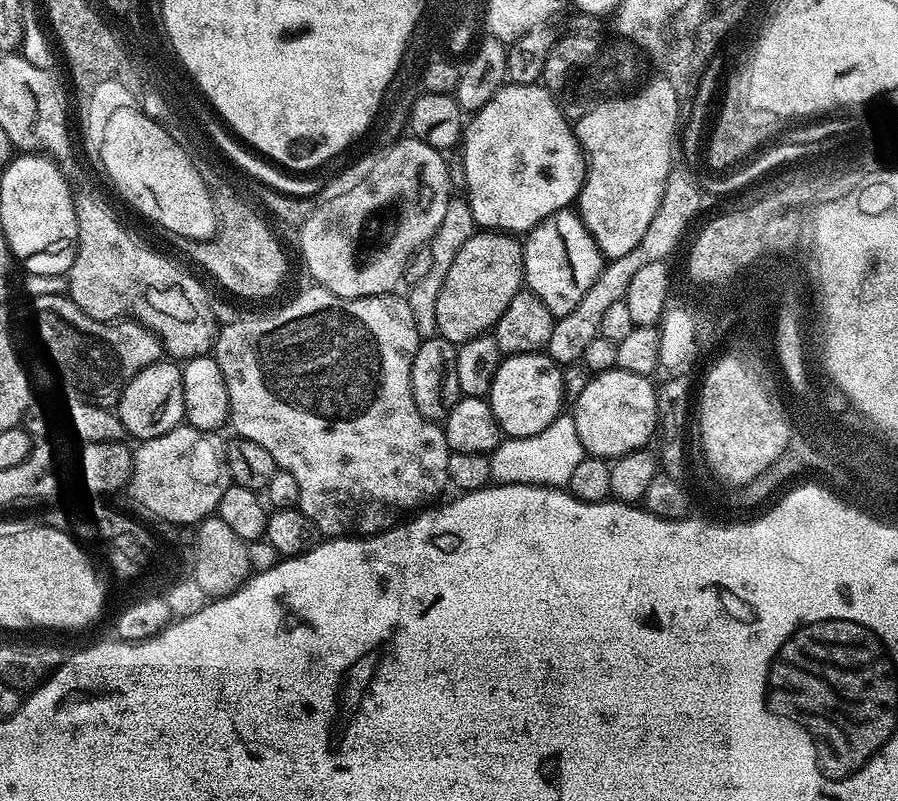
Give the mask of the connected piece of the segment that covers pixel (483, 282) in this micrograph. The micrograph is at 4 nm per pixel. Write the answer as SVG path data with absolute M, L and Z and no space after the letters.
M477 230L466 246L458 250L450 271L446 273L446 282L442 282L442 290L438 290L438 335L459 346L495 329L498 318L506 314L506 306L514 302L524 287L523 243L512 234Z

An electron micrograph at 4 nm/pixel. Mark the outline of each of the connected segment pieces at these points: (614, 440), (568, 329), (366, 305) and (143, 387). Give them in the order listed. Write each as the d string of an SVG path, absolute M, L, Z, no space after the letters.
M615 367L603 374L591 377L575 401L576 409L571 409L574 426L578 430L578 438L586 449L587 455L605 458L619 458L649 447L648 439L654 436L654 425L657 423L656 402L654 399L654 384L648 376L631 375L624 368Z
M664 204L664 212L660 212L660 216L654 214L654 222L650 222L650 226L646 226L646 234L642 234L642 242L638 242L638 246L634 246L634 250L630 250L630 254L622 254L622 258L608 260L605 263L594 286L590 286L590 290L586 290L586 294L582 294L582 302L578 302L578 306L574 306L574 310L570 310L556 320L546 349L546 355L551 360L555 360L561 366L583 361L586 346L589 346L591 340L598 336L598 329L602 326L602 314L606 314L606 310L614 302L624 299L626 290L634 279L634 274L638 274L638 270L642 270L642 266L650 266L650 262L667 261L668 255L679 246L680 239L690 228L684 223L684 216L688 216L688 212L684 212L684 208L676 208L676 204L672 204L672 208L668 208L668 204Z
M319 286L311 287L298 293L289 304L282 305L277 312L268 312L265 316L244 316L241 320L232 320L225 328L223 325L219 329L214 355L222 370L222 376L226 378L226 390L230 394L230 428L236 431L235 435L239 439L258 442L258 446L262 446L270 453L270 458L274 458L277 469L294 474L300 491L298 507L306 514L306 518L310 518L310 522L314 522L314 526L318 526L321 537L376 536L388 528L396 527L409 514L432 502L427 500L434 499L443 488L449 487L450 449L443 427L435 420L427 420L420 413L410 386L410 366L422 338L418 334L418 326L414 326L414 314L410 314L410 306L403 295L363 296L351 300Z
M157 362L146 366L146 370L142 370L132 380L129 380L114 408L125 433L129 437L137 436L137 441L140 442L153 440L170 430L179 428L186 420L181 365L176 362L170 362L174 364L164 363Z

